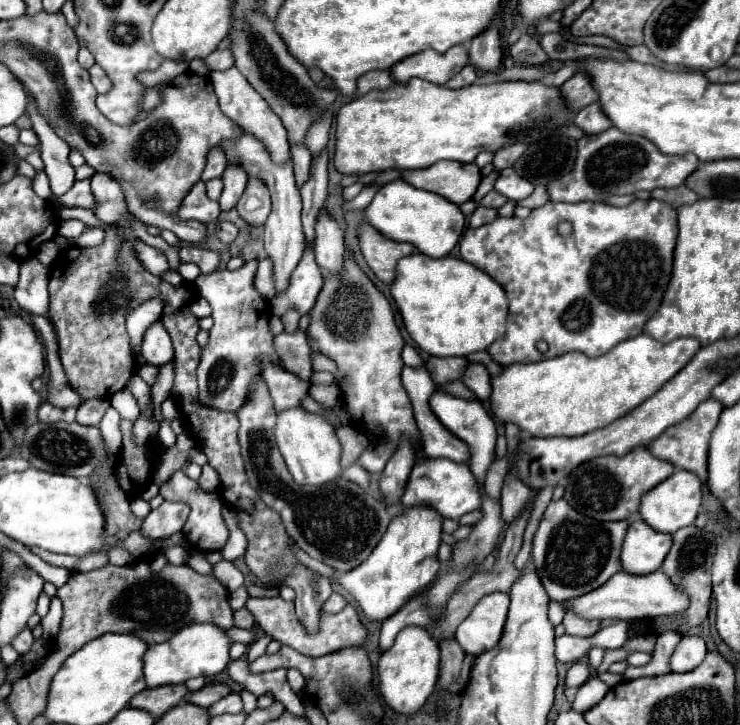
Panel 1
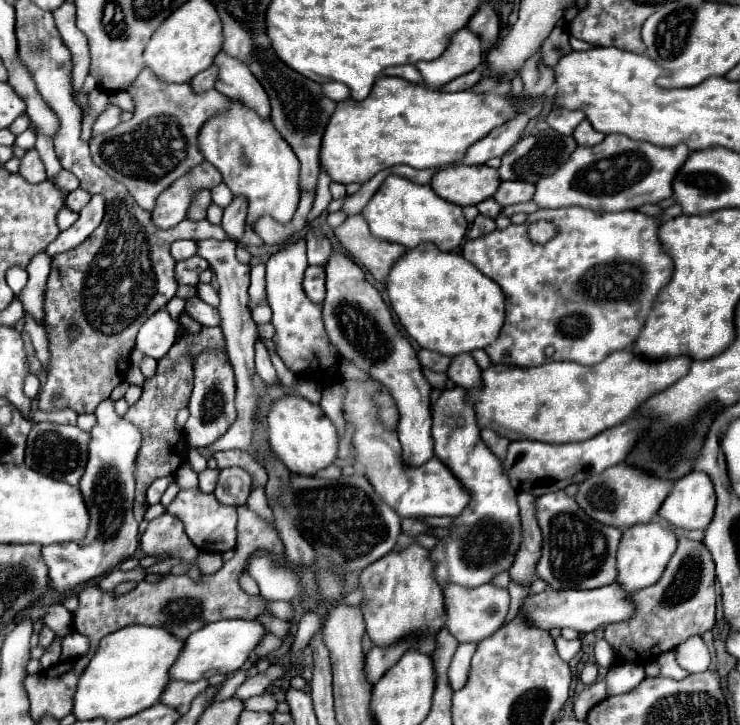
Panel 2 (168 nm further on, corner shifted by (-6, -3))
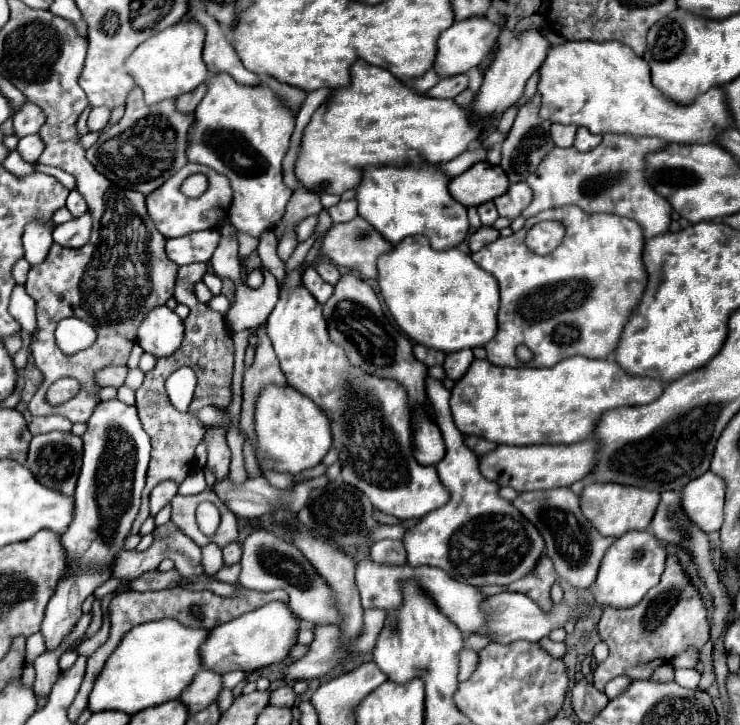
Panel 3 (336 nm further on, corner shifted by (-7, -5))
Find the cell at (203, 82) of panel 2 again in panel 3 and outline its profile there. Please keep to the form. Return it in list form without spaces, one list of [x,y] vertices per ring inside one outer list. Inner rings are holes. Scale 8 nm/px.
[[[202,83],[202,85],[198,85],[194,91],[184,93],[182,97],[176,99],[176,107],[178,107],[182,113],[194,113],[194,109],[198,107],[198,103],[200,103],[202,97],[206,95],[206,89],[208,89],[208,83]]]

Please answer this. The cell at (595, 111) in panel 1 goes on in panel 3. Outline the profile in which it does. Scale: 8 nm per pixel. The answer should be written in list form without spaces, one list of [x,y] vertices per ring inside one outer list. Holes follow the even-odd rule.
[[[578,127],[574,147],[576,147],[578,151],[590,151],[590,149],[598,147],[600,141],[602,141],[602,135],[594,135],[594,133],[590,133],[586,127]]]

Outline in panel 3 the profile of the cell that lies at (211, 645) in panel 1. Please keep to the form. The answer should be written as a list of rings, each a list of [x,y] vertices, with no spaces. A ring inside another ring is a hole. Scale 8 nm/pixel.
[[[280,601],[268,603],[262,609],[250,611],[242,617],[236,617],[234,621],[214,627],[208,633],[206,641],[200,645],[202,667],[224,675],[234,669],[250,673],[250,671],[262,669],[270,663],[278,663],[288,655],[290,647],[296,643],[298,629],[300,629],[300,625],[294,619],[294,613],[290,611],[290,607],[286,603],[280,603]]]

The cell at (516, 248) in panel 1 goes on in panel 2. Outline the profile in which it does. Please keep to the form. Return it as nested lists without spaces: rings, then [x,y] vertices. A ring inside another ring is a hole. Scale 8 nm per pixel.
[[[575,205],[565,209],[537,209],[523,225],[509,225],[503,231],[497,229],[475,241],[465,241],[463,257],[493,279],[505,293],[507,315],[503,331],[499,339],[485,349],[491,363],[537,367],[547,361],[545,349],[553,347],[555,353],[551,359],[593,365],[605,359],[607,353],[629,349],[645,325],[655,295],[667,285],[673,273],[673,261],[661,249],[657,229],[659,221],[639,211],[595,213]],[[539,219],[553,221],[559,227],[557,237],[545,245],[531,243],[527,235],[527,227]]]

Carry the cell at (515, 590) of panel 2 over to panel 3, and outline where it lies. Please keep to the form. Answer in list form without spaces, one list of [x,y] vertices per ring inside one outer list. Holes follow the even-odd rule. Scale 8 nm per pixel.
[[[472,634],[465,642],[464,647],[468,647],[479,652],[491,642],[489,635]]]

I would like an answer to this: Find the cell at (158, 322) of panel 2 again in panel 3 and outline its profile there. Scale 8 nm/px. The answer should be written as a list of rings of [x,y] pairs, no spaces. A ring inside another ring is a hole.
[[[166,305],[154,307],[138,329],[138,343],[150,355],[170,355],[184,339],[182,319]]]

